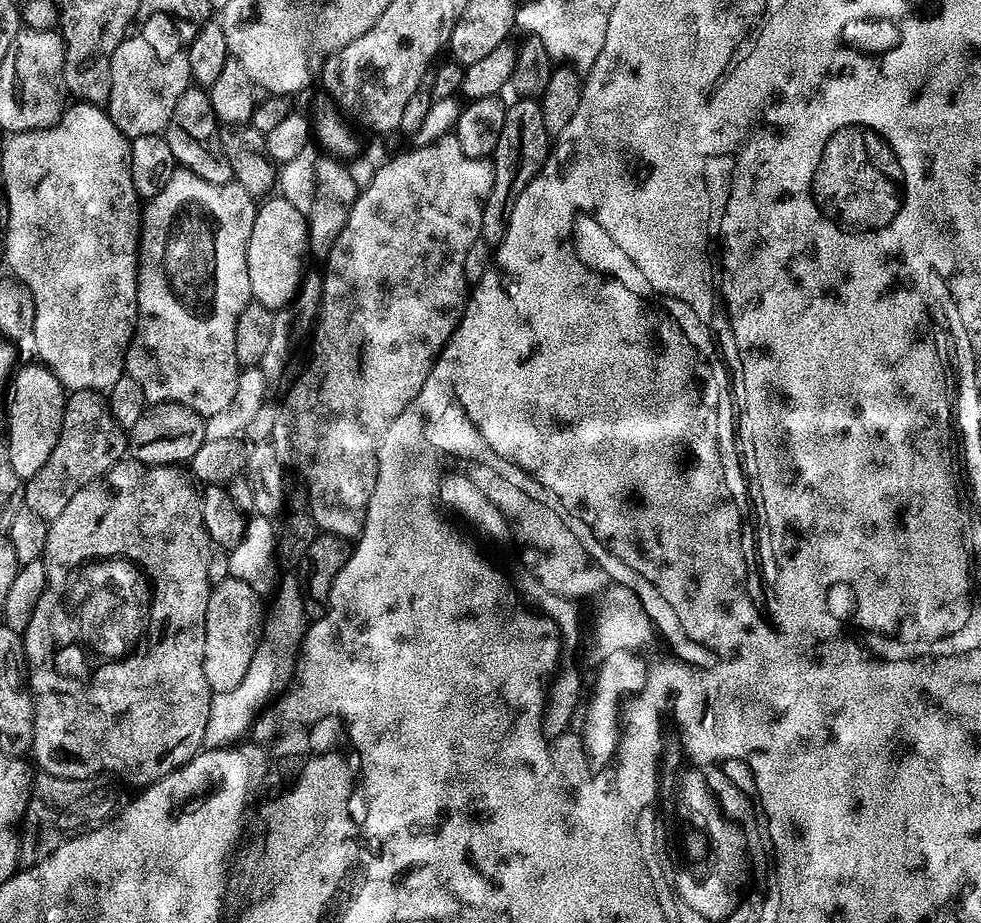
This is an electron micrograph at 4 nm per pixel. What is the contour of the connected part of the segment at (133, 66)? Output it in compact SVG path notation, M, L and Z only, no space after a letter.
M145 34L134 38L124 37L110 66L110 98L106 105L108 117L129 138L146 134L161 135L174 114L174 105L178 98L192 84L188 53L183 47L162 52L158 46L152 46Z

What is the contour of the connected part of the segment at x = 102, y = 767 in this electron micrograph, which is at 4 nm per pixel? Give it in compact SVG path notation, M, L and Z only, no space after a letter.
M125 458L105 476L78 490L78 494L70 498L66 510L49 523L46 550L42 557L45 566L71 564L71 559L88 553L121 556L128 552L128 556L136 556L136 560L144 560L144 564L148 564L148 572L156 576L158 596L164 596L164 608L168 610L156 614L156 620L164 620L164 624L154 624L154 642L158 648L150 660L146 654L140 654L126 672L124 668L106 668L100 671L96 680L92 680L92 684L88 684L88 688L72 684L71 678L60 680L60 676L52 676L52 672L38 672L38 668L46 668L42 662L44 654L38 650L38 636L22 636L26 666L34 666L34 672L26 672L26 684L32 698L30 756L40 763L40 772L75 780L91 780L108 774L104 772L113 772L128 784L147 786L190 763L204 748L206 722L210 718L214 695L203 670L206 608L213 587L208 580L206 566L210 566L214 545L202 522L200 494L201 489L194 483L193 477L179 467L143 464Z

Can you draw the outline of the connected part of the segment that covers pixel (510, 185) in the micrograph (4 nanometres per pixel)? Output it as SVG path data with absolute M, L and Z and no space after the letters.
M516 98L513 104L509 103L504 110L502 122L502 134L498 134L498 146L492 151L492 173L494 182L490 194L484 203L482 210L482 230L480 239L485 240L489 246L500 244L506 238L506 226L510 222L510 214L514 210L514 202L518 202L518 194L526 190L526 186L540 173L540 168L546 162L550 151L550 137L542 122L542 110L540 101L536 98Z

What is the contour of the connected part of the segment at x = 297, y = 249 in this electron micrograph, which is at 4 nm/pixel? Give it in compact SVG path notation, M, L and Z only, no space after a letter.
M281 194L269 195L256 209L254 230L250 230L250 242L246 246L246 270L250 270L253 301L273 310L286 308L306 275L304 256L308 255L306 218Z

